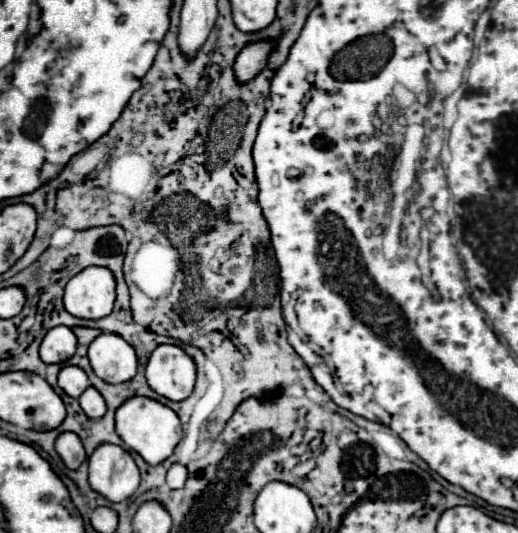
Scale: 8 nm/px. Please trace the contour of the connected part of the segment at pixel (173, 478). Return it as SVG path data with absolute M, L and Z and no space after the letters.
M172 464L172 468L168 470L166 474L166 484L172 488L172 490L178 490L178 488L184 488L184 482L186 482L186 468L182 464Z

